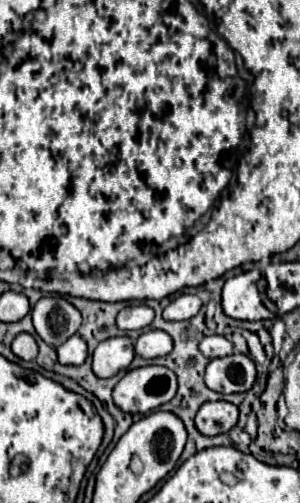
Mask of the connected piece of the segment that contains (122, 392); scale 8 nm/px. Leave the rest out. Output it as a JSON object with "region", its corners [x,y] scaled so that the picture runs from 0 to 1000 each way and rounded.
{"region":[[[473,728],[420,740],[380,767],[380,799],[413,819],[500,819],[587,783],[587,744],[553,728]]]}

